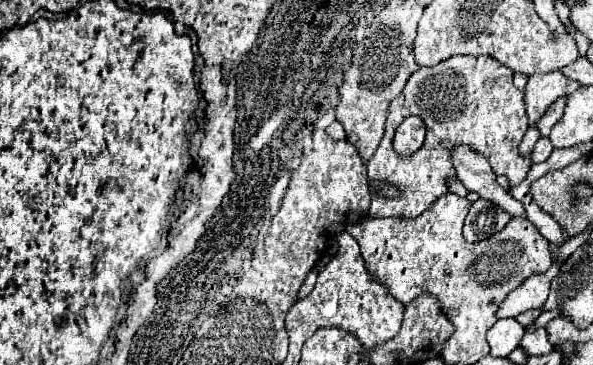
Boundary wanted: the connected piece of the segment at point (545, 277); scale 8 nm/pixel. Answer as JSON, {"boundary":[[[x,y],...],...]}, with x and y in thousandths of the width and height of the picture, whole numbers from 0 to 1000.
{"boundary":[[[934,715],[931,732],[914,748],[914,753],[897,753],[890,759],[874,792],[867,792],[847,830],[847,841],[840,847],[840,868],[870,868],[890,847],[904,847],[907,830],[921,825],[921,797],[927,792],[927,770],[941,753],[941,742],[948,737],[948,721]]]}

